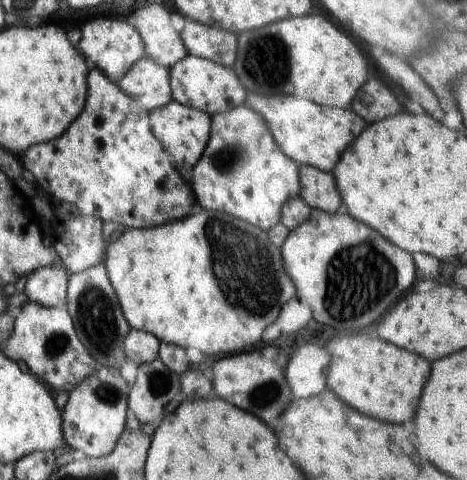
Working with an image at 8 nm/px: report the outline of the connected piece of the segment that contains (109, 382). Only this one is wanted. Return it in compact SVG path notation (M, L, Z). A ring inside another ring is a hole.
M100 367L75 386L67 396L61 414L61 430L64 449L78 456L100 458L109 455L126 426L128 384L119 370Z

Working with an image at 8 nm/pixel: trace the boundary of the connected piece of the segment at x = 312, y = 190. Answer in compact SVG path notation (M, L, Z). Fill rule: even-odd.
M310 165L299 166L300 197L312 209L328 214L343 210L341 194L332 173L322 172Z

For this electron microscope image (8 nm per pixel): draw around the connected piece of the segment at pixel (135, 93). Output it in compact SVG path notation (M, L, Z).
M144 56L130 67L117 84L136 106L143 106L150 112L162 108L173 99L169 76L169 68Z

